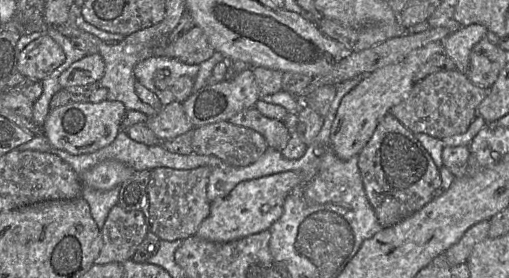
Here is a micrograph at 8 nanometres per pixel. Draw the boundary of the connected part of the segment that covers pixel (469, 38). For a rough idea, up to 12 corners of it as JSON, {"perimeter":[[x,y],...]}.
{"perimeter":[[480,24],[461,27],[442,42],[466,74],[472,48],[487,34]]}

